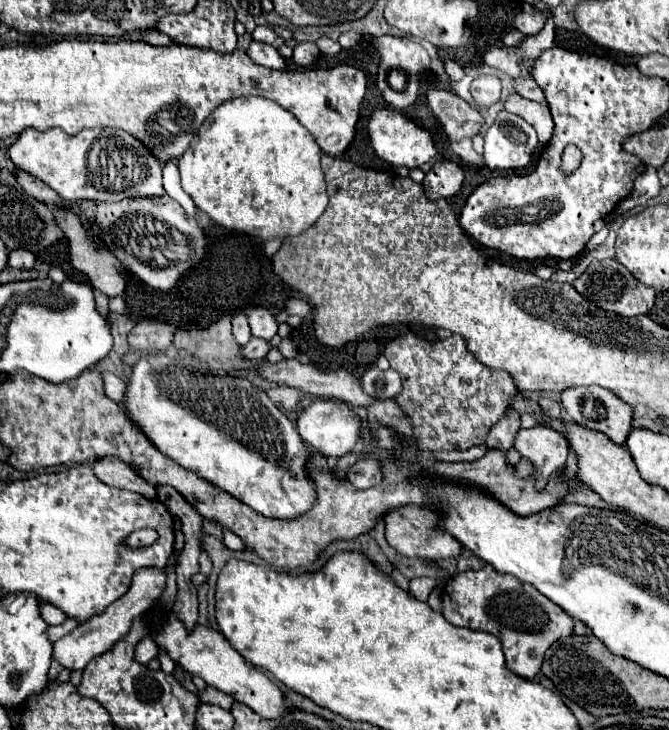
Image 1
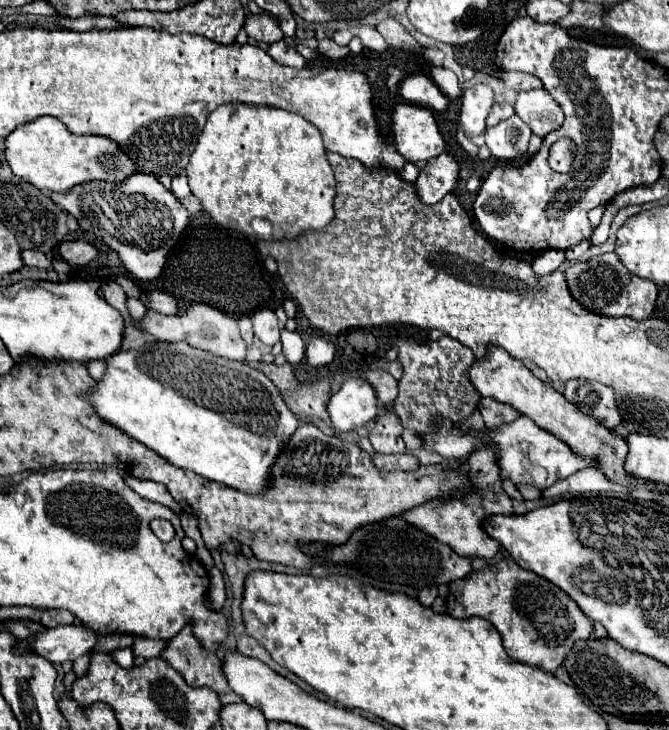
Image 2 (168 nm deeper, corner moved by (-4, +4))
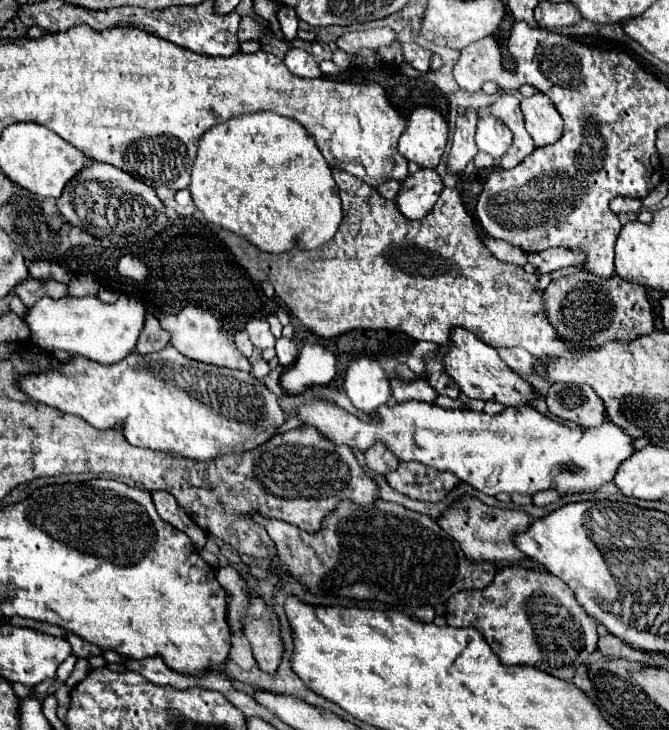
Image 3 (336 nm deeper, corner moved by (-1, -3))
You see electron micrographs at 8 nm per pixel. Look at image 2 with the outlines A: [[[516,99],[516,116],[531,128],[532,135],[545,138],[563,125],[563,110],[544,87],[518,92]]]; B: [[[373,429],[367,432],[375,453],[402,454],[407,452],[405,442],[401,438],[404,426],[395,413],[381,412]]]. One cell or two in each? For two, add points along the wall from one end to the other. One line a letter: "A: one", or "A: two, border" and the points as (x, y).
A: one
B: one

